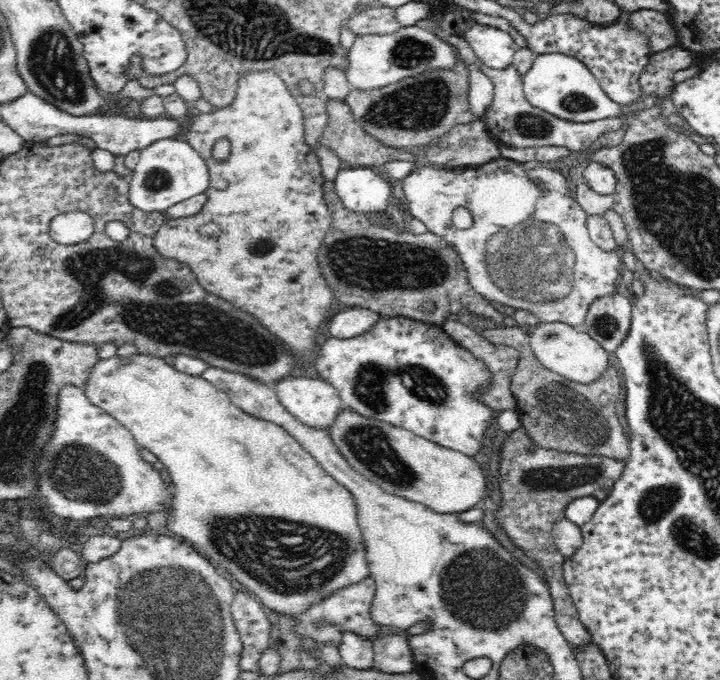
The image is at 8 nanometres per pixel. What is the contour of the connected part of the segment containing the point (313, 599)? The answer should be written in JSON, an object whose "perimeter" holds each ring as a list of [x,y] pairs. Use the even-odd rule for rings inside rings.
{"perimeter":[[[136,352],[130,356],[114,354],[107,359],[99,358],[89,371],[83,391],[92,404],[105,410],[126,427],[140,448],[146,448],[164,464],[170,476],[170,484],[172,484],[172,496],[169,499],[168,516],[166,516],[167,528],[176,536],[182,536],[184,540],[192,542],[190,546],[196,546],[196,550],[202,552],[206,558],[222,564],[238,582],[248,586],[248,590],[254,596],[258,596],[270,610],[296,618],[299,614],[305,613],[312,604],[330,598],[332,594],[348,586],[356,586],[370,577],[362,533],[357,524],[356,503],[354,503],[352,493],[328,475],[318,461],[306,452],[302,445],[288,434],[287,430],[272,422],[246,414],[230,400],[224,391],[218,390],[205,378],[184,374],[163,358],[158,358],[154,353]],[[282,530],[288,530],[288,540],[282,534]]]}

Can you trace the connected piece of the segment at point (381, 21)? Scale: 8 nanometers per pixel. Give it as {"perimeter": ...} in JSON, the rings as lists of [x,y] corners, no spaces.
{"perimeter":[[[378,6],[354,13],[344,22],[341,29],[346,27],[355,36],[366,34],[393,34],[400,28],[400,24],[394,19],[394,8]]]}

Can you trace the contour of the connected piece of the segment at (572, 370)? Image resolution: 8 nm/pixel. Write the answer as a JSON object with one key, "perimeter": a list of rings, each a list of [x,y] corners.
{"perimeter":[[[537,321],[531,327],[532,334],[529,336],[531,349],[537,359],[553,373],[574,382],[588,384],[598,380],[609,365],[609,354],[583,328],[575,328],[563,322],[540,323]]]}

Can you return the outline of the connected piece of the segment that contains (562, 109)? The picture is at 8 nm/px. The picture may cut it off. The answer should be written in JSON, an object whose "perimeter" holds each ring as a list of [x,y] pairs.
{"perimeter":[[[537,54],[532,67],[522,78],[528,103],[557,119],[587,123],[626,114],[622,106],[606,96],[590,70],[577,58],[564,54]]]}

